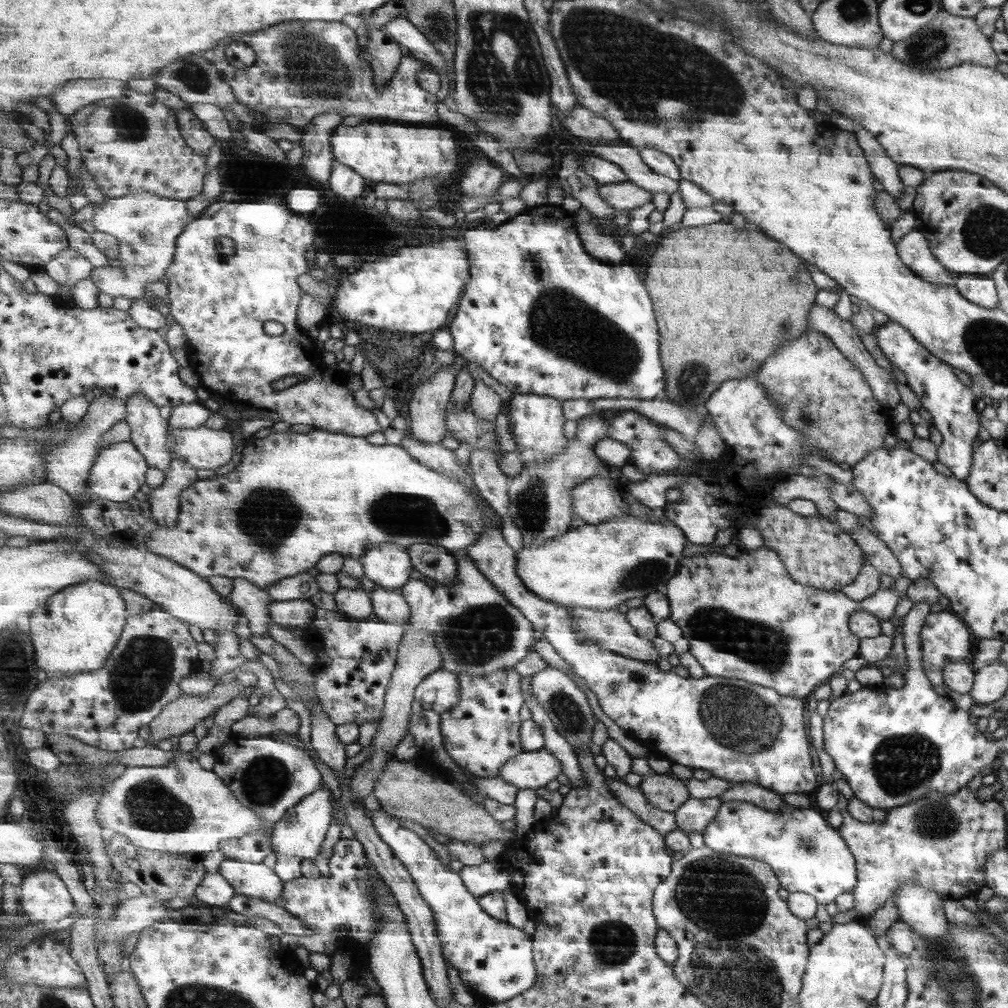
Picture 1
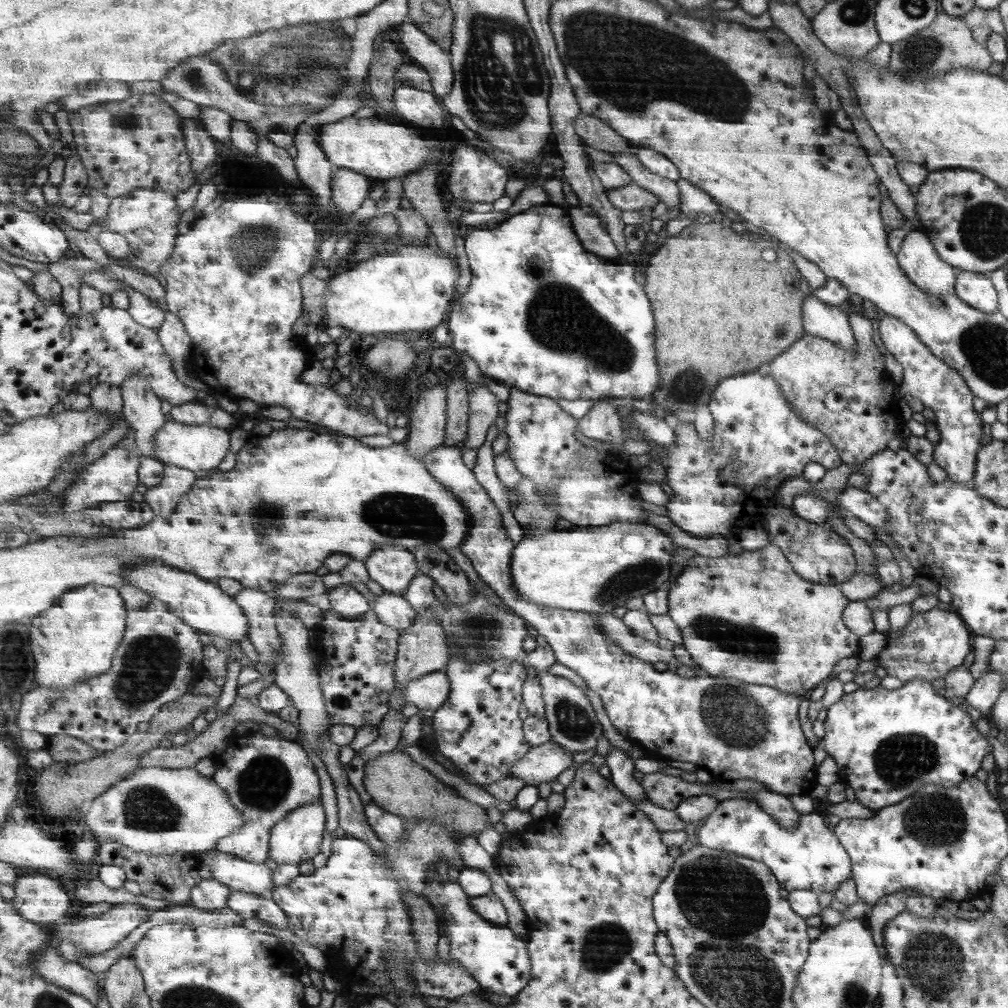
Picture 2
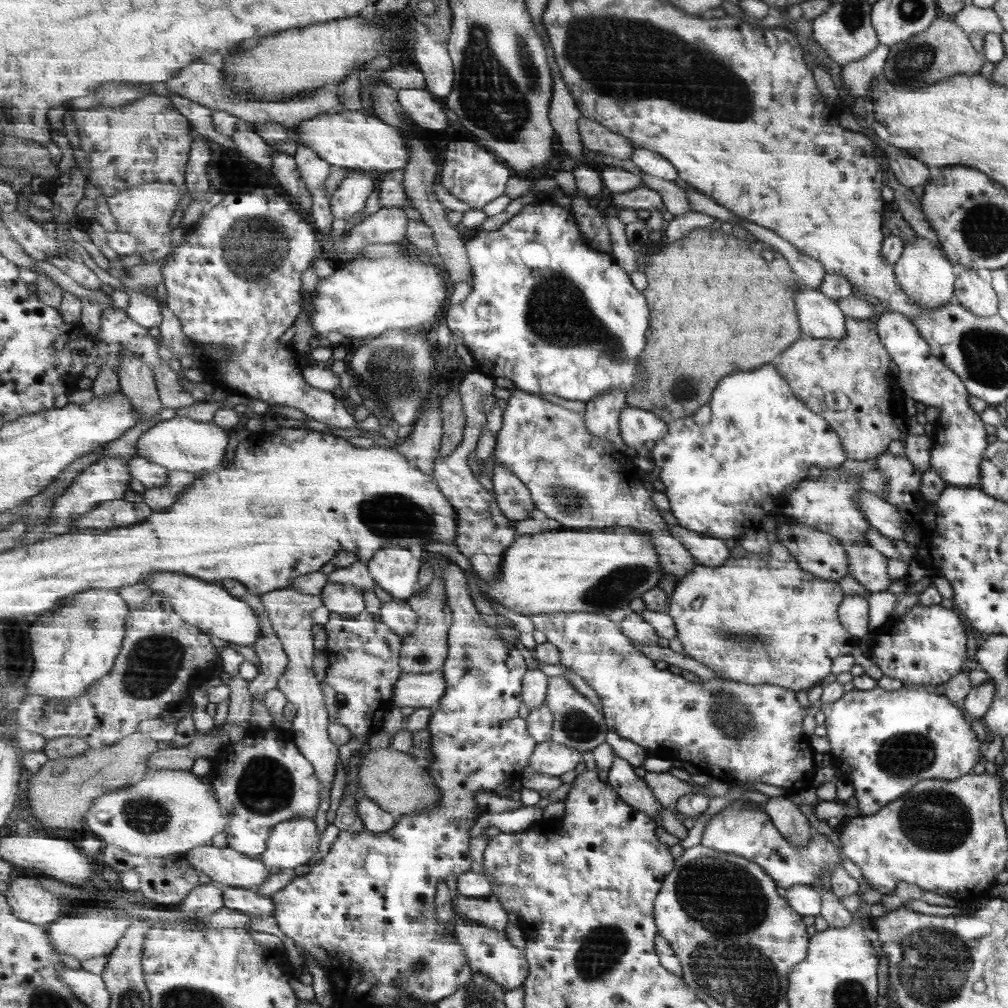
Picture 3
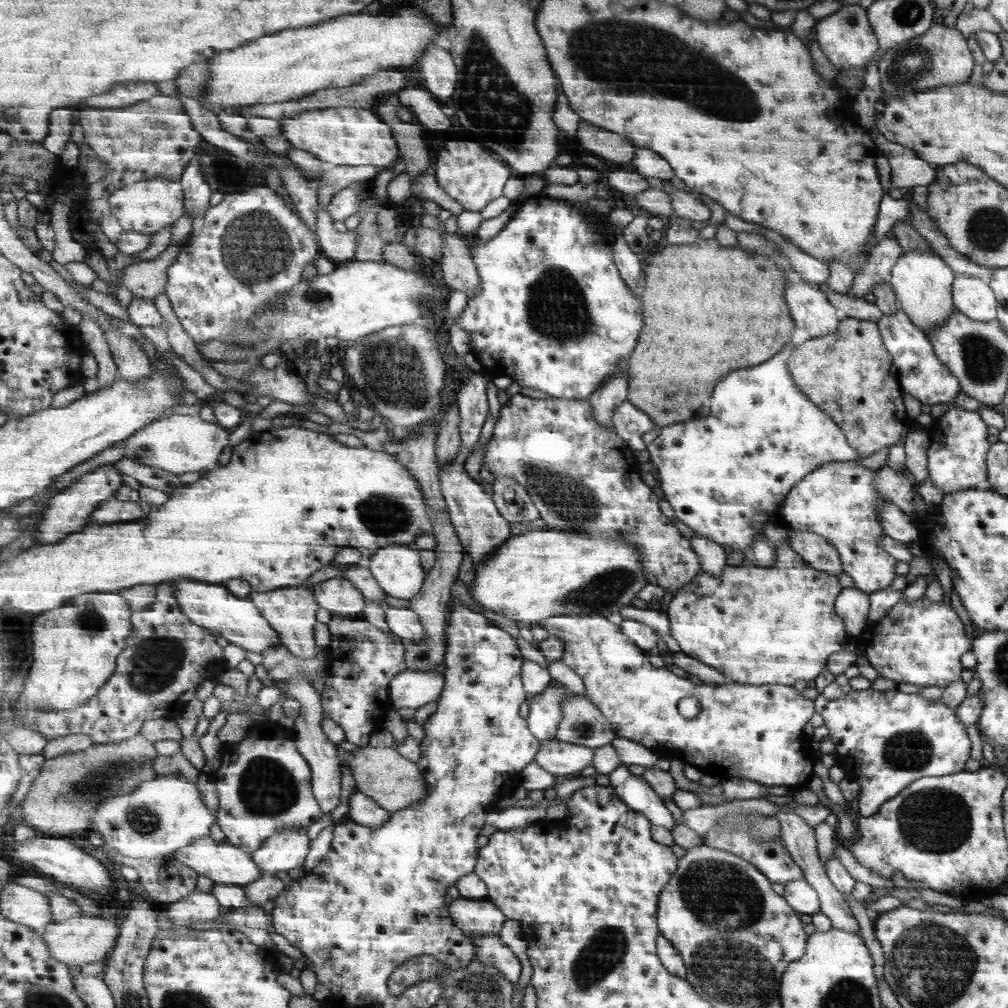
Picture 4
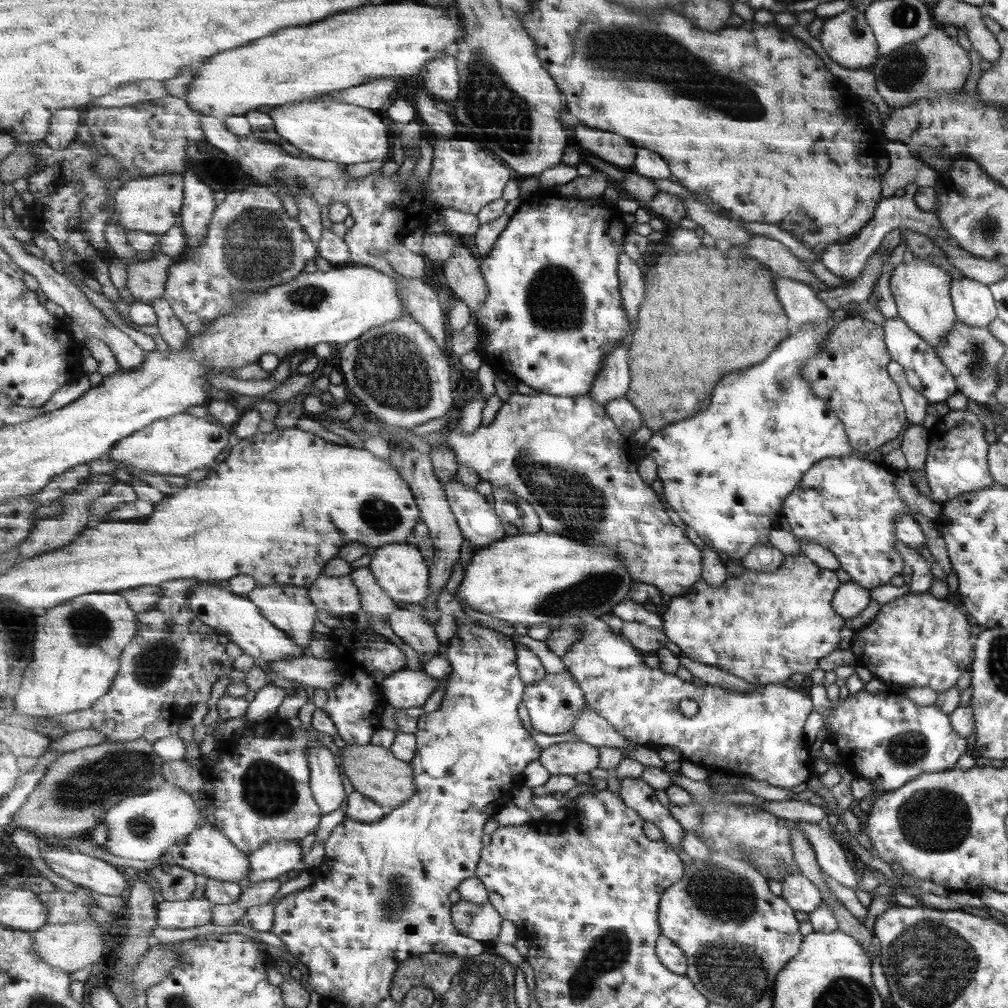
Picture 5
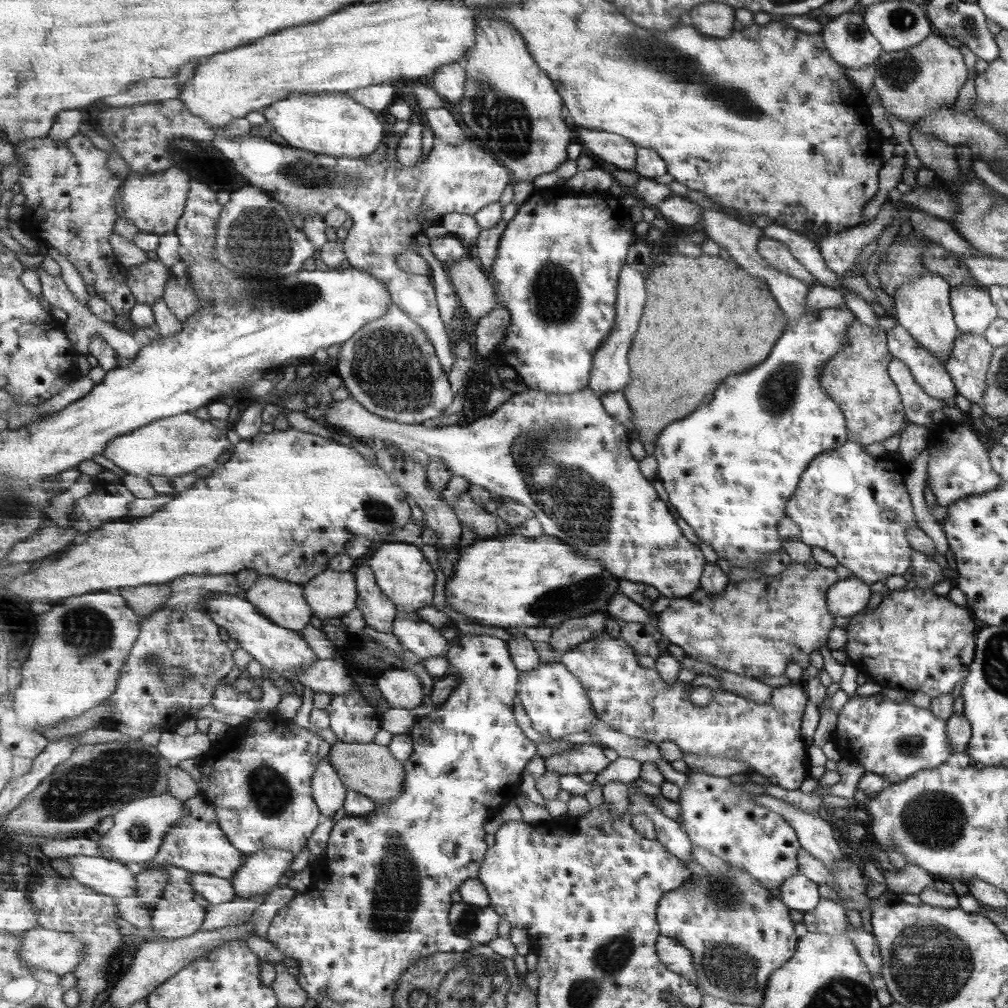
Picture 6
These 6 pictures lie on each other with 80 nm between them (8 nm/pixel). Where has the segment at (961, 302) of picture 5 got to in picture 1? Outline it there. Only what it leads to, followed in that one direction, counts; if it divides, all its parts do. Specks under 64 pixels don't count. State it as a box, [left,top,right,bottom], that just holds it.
[955,275,999,309]

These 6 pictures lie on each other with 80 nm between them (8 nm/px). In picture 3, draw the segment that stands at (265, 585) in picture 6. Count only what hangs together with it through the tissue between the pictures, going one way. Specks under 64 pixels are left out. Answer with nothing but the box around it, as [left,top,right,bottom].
[260,586,340,811]

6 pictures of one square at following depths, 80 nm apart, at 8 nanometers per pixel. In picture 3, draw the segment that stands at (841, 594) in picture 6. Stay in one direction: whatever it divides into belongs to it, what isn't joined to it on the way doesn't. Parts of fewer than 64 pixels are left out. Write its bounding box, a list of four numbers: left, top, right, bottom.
[836,595,868,642]

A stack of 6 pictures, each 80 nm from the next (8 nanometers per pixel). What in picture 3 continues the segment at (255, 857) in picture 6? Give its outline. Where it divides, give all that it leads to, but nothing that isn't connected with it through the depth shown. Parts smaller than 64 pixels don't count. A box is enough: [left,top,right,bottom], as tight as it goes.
[260,816,320,870]

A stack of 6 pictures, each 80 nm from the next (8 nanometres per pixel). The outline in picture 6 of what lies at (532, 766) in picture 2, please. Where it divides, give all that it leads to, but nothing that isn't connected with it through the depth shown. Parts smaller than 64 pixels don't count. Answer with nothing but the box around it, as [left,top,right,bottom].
[544,744,612,776]

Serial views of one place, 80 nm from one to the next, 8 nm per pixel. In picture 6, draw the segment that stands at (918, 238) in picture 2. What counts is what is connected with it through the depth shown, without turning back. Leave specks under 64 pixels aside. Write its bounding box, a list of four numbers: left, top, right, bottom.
[891,268,961,365]

